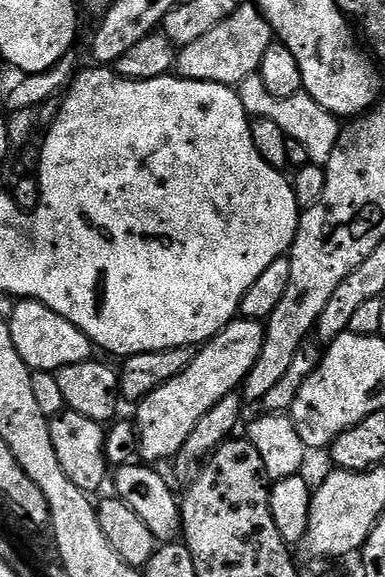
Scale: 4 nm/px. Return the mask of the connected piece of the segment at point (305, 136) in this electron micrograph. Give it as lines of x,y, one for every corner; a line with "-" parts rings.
250,74
245,81
240,82
237,93
248,116
268,118
273,120
273,124
281,124
281,128
288,138
297,140
297,144
305,144
305,149
309,151
311,162
314,165
326,167
339,139
340,119
330,114
325,108
321,108
321,104
317,104
317,100
313,100
305,92
294,94
288,98
273,96
273,92
269,92
269,88
265,88
265,84
259,79
258,74

